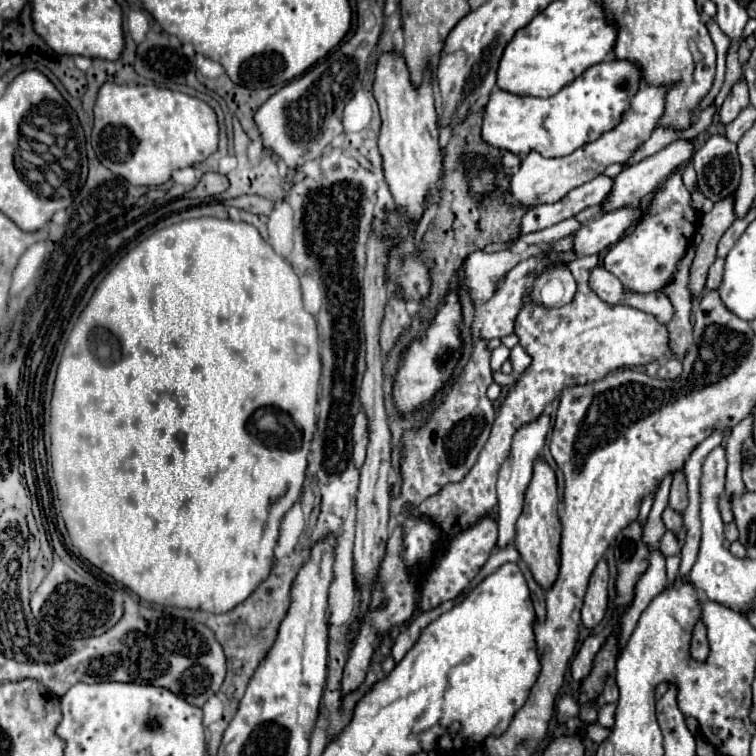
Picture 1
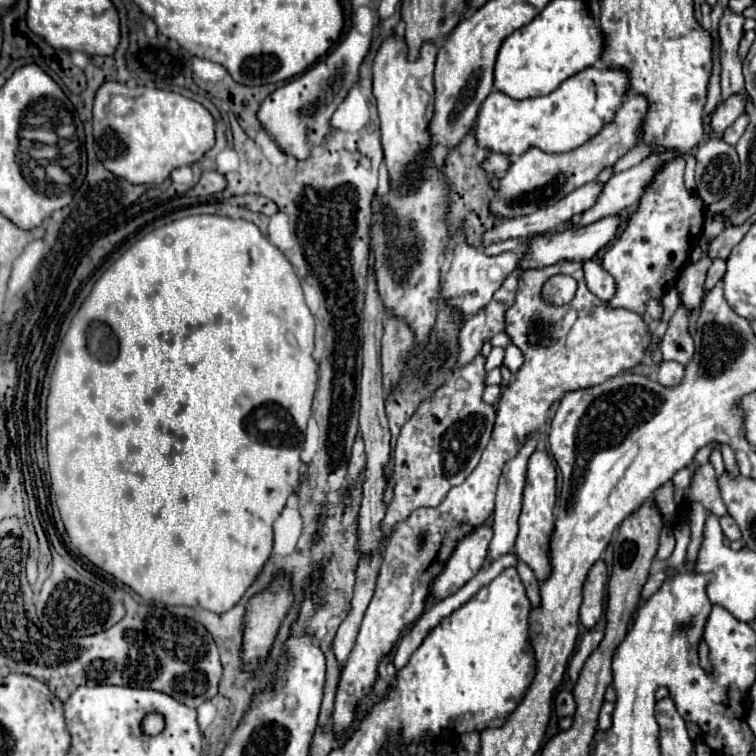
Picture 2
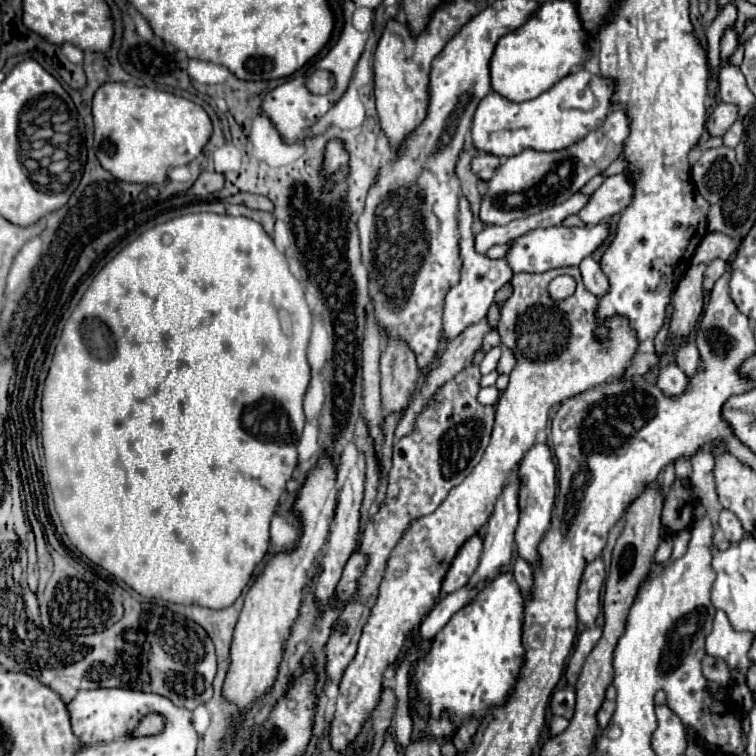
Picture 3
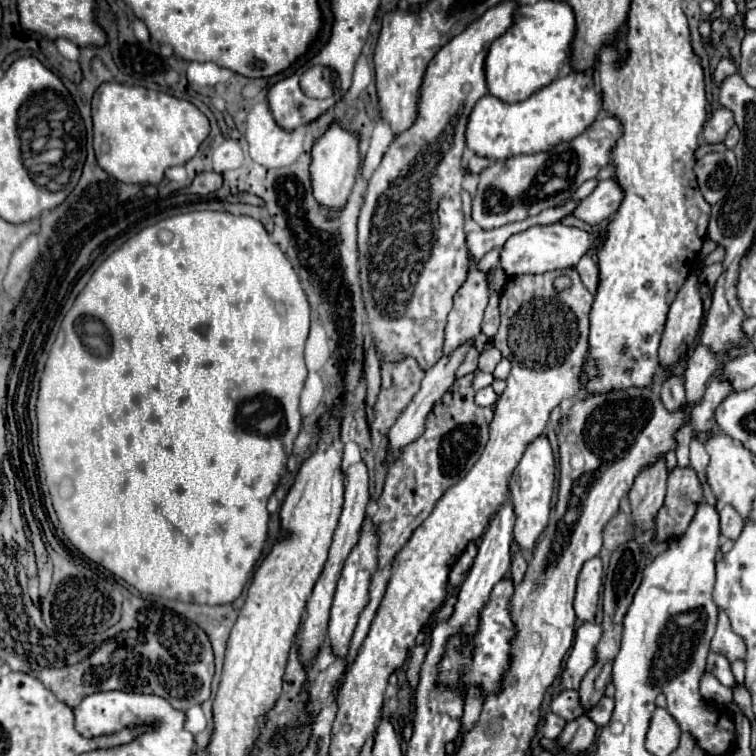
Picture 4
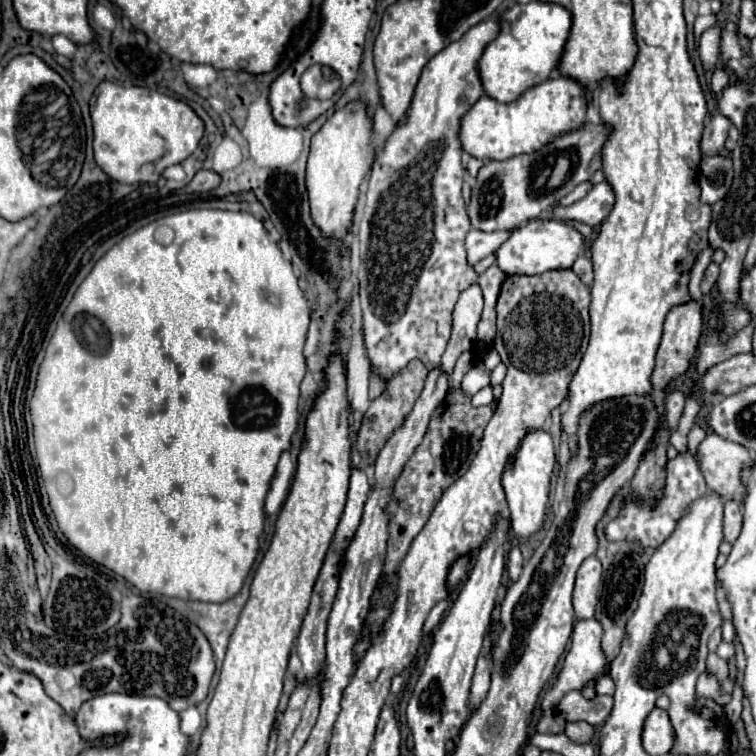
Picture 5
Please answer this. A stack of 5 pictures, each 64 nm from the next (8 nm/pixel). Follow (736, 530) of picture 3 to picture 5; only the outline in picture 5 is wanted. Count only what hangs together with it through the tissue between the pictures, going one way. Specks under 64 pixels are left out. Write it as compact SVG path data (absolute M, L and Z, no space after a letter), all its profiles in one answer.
M736 500L724 502L724 540L736 542L742 530L742 506Z

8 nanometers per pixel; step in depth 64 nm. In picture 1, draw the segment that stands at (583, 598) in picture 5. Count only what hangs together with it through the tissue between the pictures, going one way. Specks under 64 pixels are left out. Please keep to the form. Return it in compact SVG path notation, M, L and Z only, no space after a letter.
M600 560L590 576L588 582L588 590L586 590L586 598L584 598L584 606L582 606L582 624L586 628L594 628L596 624L600 624L600 620L606 614L608 608L608 566L604 560Z

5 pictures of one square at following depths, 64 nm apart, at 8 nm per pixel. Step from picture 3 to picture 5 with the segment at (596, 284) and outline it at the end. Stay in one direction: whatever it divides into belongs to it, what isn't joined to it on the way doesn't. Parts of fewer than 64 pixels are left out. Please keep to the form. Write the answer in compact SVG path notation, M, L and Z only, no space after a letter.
M578 256L576 262L572 264L572 270L574 270L574 274L576 274L586 286L592 284L592 262L590 262L590 258Z

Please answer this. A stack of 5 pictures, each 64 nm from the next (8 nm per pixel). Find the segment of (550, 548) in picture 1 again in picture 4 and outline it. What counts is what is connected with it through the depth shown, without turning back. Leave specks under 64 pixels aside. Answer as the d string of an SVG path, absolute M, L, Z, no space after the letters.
M546 436L534 438L528 446L526 452L520 460L520 464L514 468L510 480L508 480L508 490L510 490L510 500L514 506L516 514L516 524L514 524L514 540L522 550L532 550L534 542L542 534L542 530L548 524L548 514L550 514L550 498L554 490L554 454L552 446Z

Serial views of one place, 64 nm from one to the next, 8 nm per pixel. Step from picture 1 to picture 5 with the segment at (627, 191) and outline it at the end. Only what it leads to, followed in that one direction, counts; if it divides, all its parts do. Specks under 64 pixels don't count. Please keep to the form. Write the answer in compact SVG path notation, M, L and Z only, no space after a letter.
M600 182L600 184L594 184L582 200L570 206L556 206L554 218L562 222L574 220L588 226L598 226L610 214L612 206L614 206L614 196L610 186L606 182Z

